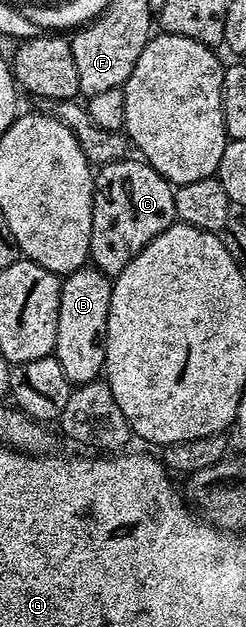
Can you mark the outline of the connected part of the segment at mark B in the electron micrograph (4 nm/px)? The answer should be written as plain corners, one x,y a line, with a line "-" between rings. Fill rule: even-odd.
84,267
66,274
62,278
59,287
59,314
57,315
57,339
55,340
55,351
53,356
61,363
61,367
65,371
65,379
69,379
72,386
84,385
90,381
100,380
101,374
104,372
107,364
107,320
109,319
109,303
111,302
111,286
112,278
108,274
102,273
100,269
94,267

